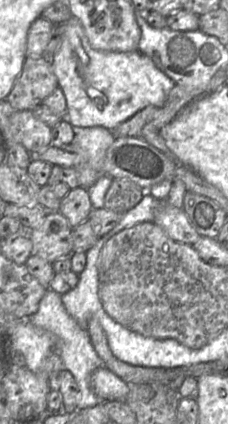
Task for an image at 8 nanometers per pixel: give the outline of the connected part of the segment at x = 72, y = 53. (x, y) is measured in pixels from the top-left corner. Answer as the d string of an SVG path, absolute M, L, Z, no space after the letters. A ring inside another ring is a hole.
M71 16L71 18L66 22L55 26L60 27L61 43L60 46L55 51L54 55L49 59L51 61L54 74L56 75L58 80L58 88L60 88L63 91L66 98L66 103L67 103L66 120L69 121L74 128L101 126L106 129L112 130L115 127L117 127L119 124L128 120L133 115L135 115L138 111L142 110L147 106L161 107L164 105L171 89L176 85L176 83L171 78L169 78L165 73L159 70L155 66L153 61L145 54L141 53L140 51L107 52L107 51L99 51L93 49L89 43L89 40L85 34L85 31L81 23L77 18L73 16Z

